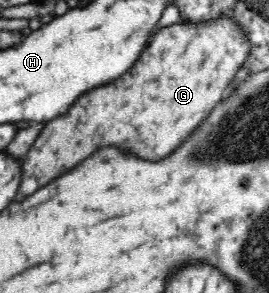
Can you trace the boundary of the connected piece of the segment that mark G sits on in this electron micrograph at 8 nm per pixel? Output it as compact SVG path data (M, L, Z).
M219 17L200 23L180 21L159 28L148 41L137 62L125 74L113 82L81 94L65 114L44 123L40 136L35 139L27 158L23 160L23 182L19 194L21 196L33 194L59 174L65 174L67 170L89 158L93 150L101 146L115 144L121 146L125 152L131 152L142 160L151 162L159 162L163 157L173 154L183 142L187 142L187 138L193 134L213 107L222 101L227 86L233 82L237 70L249 56L249 50L251 41L231 17Z

